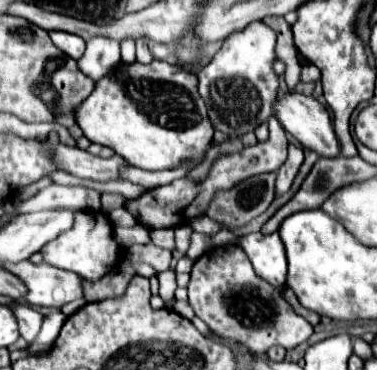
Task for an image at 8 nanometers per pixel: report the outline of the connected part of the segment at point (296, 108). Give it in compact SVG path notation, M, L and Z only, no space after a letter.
M286 94L282 100L276 100L274 104L274 116L282 122L282 128L292 134L306 150L316 152L322 158L338 158L340 152L340 144L338 144L338 136L334 132L332 120L328 110L312 96L304 96L304 94Z

